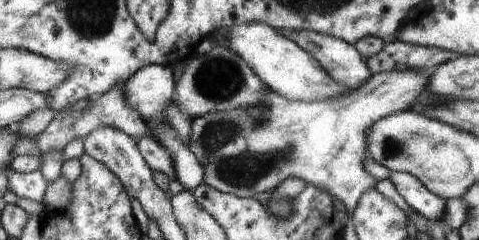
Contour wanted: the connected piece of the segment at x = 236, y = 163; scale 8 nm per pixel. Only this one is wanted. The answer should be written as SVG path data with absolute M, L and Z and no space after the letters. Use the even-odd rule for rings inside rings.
M396 71L396 73L376 73L356 91L348 91L346 95L338 95L334 99L320 101L292 101L276 91L262 89L260 103L242 109L230 111L210 111L192 121L192 141L188 149L196 155L200 165L204 165L204 183L210 187L224 191L228 195L236 195L240 199L262 197L272 191L282 181L296 177L324 191L340 197L346 203L346 209L352 217L352 211L360 199L360 195L368 189L376 187L376 179L366 171L364 163L368 159L368 129L382 117L388 117L398 111L408 111L418 95L426 89L430 71Z

